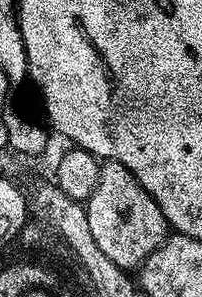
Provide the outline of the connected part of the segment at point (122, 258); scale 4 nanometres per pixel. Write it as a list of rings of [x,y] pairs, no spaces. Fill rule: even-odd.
[[[103,162],[98,168],[98,184],[85,204],[88,226],[92,228],[92,238],[100,245],[100,253],[124,269],[137,269],[161,243],[168,238],[168,224],[160,205],[138,184],[136,177],[124,165]]]

